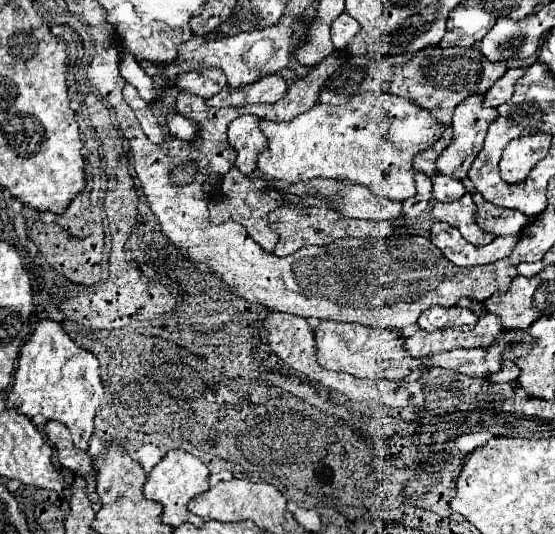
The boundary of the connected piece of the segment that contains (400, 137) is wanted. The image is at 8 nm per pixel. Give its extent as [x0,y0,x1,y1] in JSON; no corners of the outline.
[259,93,445,201]

